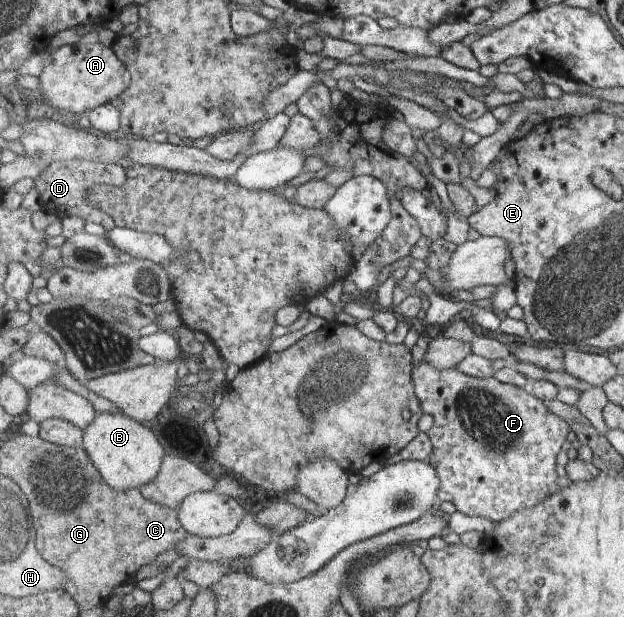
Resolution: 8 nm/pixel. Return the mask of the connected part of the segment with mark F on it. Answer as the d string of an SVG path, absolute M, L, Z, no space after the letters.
M425 355L423 356L423 360L413 368L413 379L422 410L434 419L434 426L427 432L434 445L430 462L435 466L441 478L438 497L443 502L454 503L459 512L463 512L468 516L484 517L496 524L497 522L502 522L505 518L509 518L511 514L519 510L537 506L539 502L542 502L545 498L549 498L551 494L561 489L559 487L559 451L563 451L563 443L565 443L565 439L567 439L567 435L569 435L569 431L572 429L567 420L552 412L547 403L542 399L539 399L535 395L530 395L525 389L516 385L503 383L495 376L487 379L470 376L463 373L458 366L440 370L431 362L427 362Z

